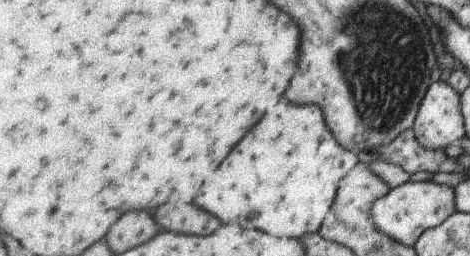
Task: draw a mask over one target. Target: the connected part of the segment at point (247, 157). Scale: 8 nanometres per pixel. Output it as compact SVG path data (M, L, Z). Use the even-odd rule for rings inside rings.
M282 101L280 107L264 119L242 139L242 145L238 145L238 149L234 149L218 169L214 169L214 181L210 181L200 193L202 197L198 197L198 207L204 207L226 225L238 221L244 229L254 227L278 237L303 239L306 233L318 234L334 205L338 181L358 163L356 153L344 151L334 141L324 113L316 105L292 105Z

